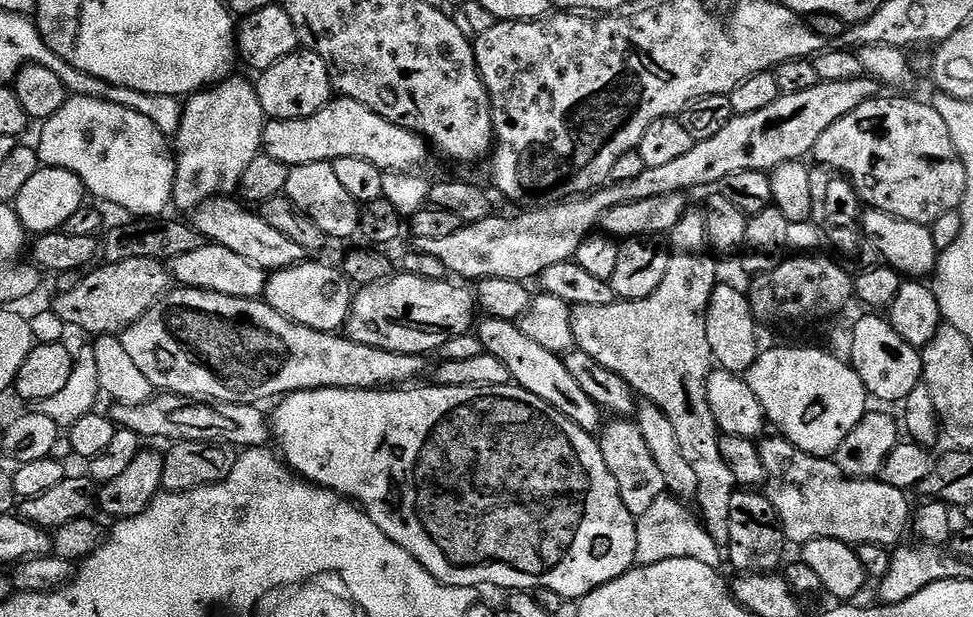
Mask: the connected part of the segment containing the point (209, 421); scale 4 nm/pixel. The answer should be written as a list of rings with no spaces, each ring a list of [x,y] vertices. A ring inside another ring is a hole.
[[[173,392],[156,394],[145,404],[113,403],[110,415],[117,425],[134,430],[142,438],[161,436],[167,442],[202,440],[219,442],[224,446],[237,446],[247,450],[263,448],[270,440],[270,420],[263,407],[254,404],[226,404],[217,406],[200,398],[176,396]]]

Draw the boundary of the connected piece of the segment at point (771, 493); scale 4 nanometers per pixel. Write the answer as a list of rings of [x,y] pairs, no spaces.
[[[779,434],[765,435],[758,447],[762,454],[762,466],[766,466],[766,495],[778,514],[780,528],[789,545],[801,546],[812,539],[832,538],[851,546],[873,544],[891,549],[903,541],[901,538],[912,520],[909,495],[903,489],[886,486],[879,478],[852,480],[844,476],[835,459],[806,454]]]

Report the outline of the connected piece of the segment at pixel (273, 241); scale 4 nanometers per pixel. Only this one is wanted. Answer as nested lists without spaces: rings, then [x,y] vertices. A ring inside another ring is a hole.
[[[215,196],[191,213],[190,223],[204,235],[205,241],[226,246],[226,250],[234,250],[234,254],[246,258],[246,262],[258,266],[265,274],[305,263],[306,253],[302,246],[295,244],[291,238],[285,238],[280,231],[273,230],[267,222],[262,222],[259,211],[249,210],[239,199],[232,199],[236,198]]]

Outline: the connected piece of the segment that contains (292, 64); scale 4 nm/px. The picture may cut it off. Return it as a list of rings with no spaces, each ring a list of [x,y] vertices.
[[[297,50],[282,58],[282,62],[274,62],[270,70],[255,77],[254,87],[258,102],[262,102],[262,110],[268,120],[310,118],[310,114],[318,114],[318,110],[322,110],[322,106],[326,106],[334,96],[328,63],[318,54],[307,50]]]

